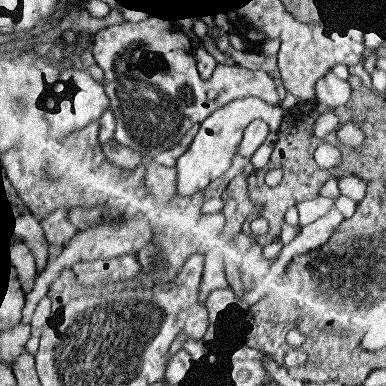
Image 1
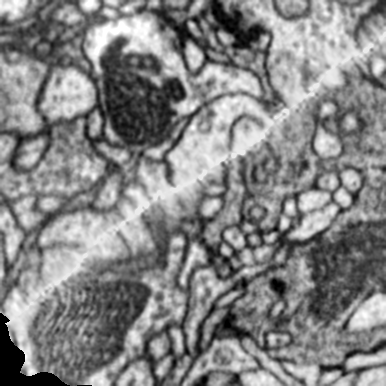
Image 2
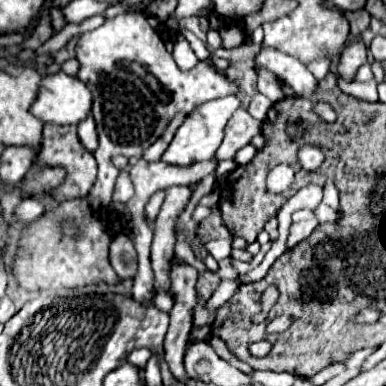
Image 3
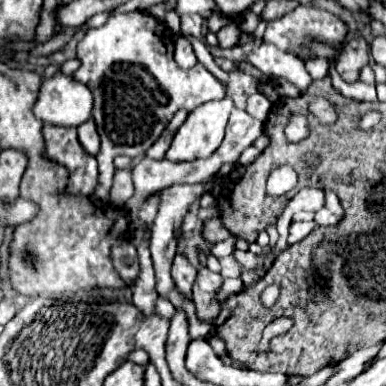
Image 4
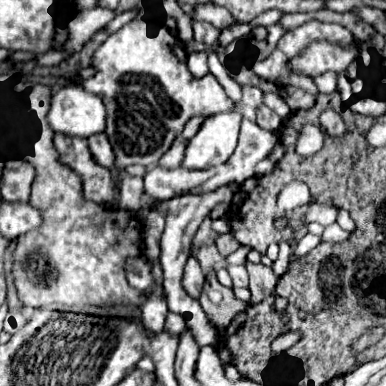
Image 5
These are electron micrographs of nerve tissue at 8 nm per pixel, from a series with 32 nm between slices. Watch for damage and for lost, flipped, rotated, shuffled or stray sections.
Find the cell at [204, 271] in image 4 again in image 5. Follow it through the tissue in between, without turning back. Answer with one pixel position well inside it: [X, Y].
[221, 305]

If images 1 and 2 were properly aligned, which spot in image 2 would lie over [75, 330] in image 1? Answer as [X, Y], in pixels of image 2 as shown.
[56, 305]

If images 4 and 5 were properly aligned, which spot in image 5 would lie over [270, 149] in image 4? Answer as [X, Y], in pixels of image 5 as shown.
[281, 161]

